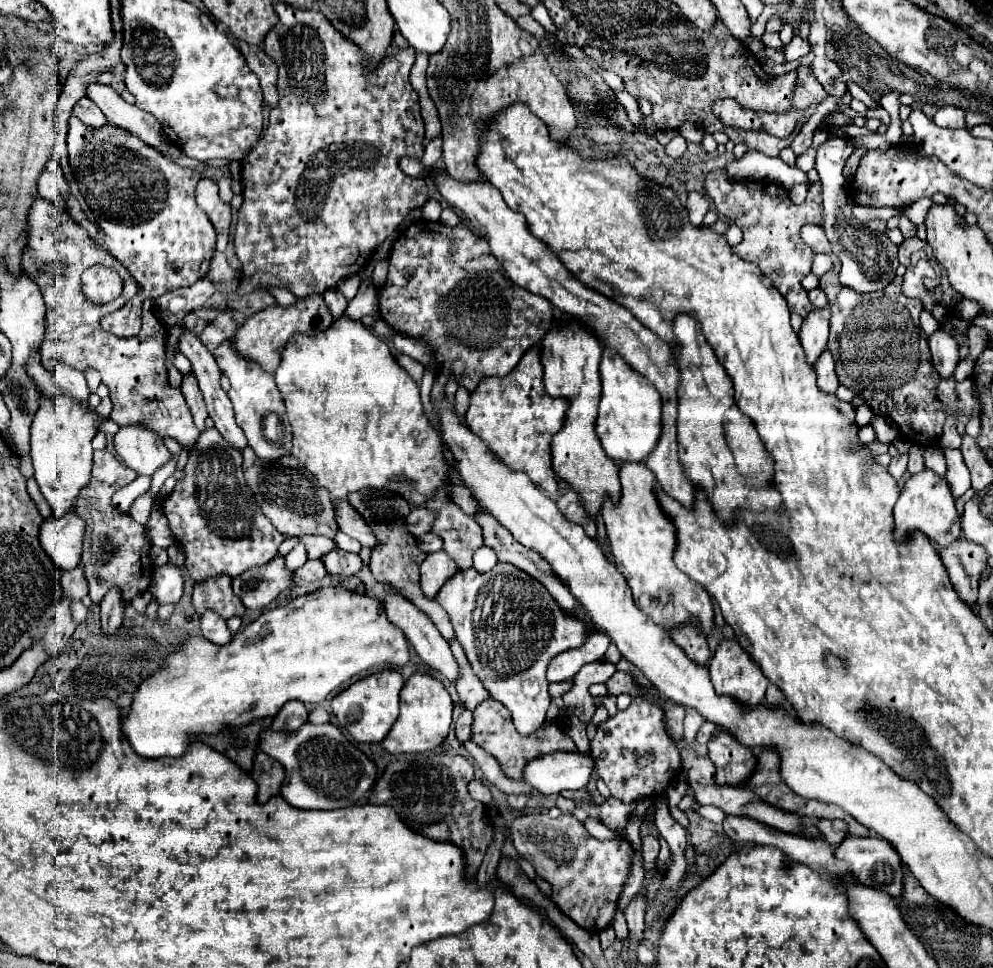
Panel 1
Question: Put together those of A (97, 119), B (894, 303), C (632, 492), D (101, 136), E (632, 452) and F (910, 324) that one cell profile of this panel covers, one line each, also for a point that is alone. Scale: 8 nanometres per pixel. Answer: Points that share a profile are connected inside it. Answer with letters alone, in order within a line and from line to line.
A
B F
C
D
E

